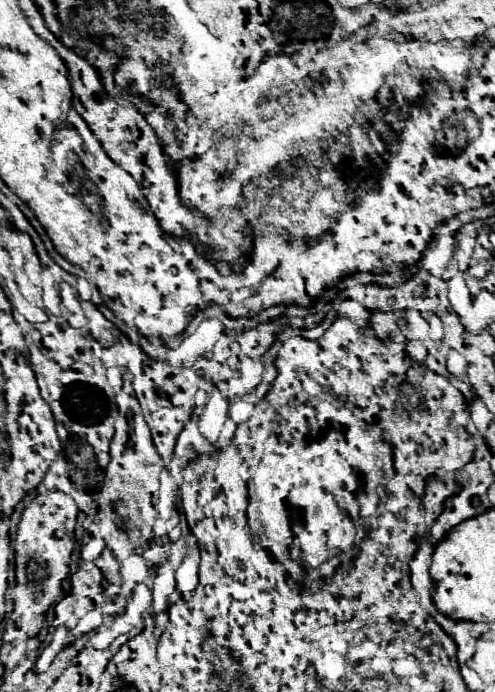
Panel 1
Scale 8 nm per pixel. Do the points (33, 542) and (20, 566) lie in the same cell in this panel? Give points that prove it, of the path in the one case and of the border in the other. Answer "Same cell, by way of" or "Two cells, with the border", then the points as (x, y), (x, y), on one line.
Same cell, by way of (28, 554)

